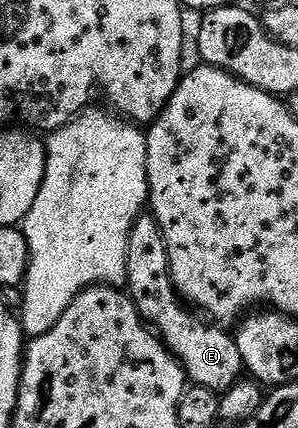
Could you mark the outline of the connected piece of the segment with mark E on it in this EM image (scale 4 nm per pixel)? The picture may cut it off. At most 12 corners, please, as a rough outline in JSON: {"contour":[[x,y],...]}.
{"contour":[[153,215],[132,225],[128,294],[187,380],[243,378],[240,345],[174,287]]}

